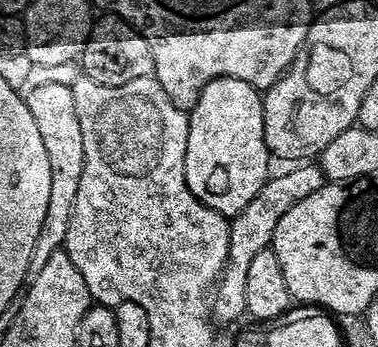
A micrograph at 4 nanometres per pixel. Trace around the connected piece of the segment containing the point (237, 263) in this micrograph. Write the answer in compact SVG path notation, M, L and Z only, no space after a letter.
M300 162L289 172L269 175L268 181L246 202L246 207L237 216L231 217L228 226L228 257L220 272L219 281L214 289L214 299L210 304L210 315L213 321L232 324L241 315L247 313L246 306L246 273L250 270L250 262L261 250L266 250L274 238L274 230L278 226L278 218L290 210L290 206L298 206L302 198L314 194L326 183L326 177L319 163Z

